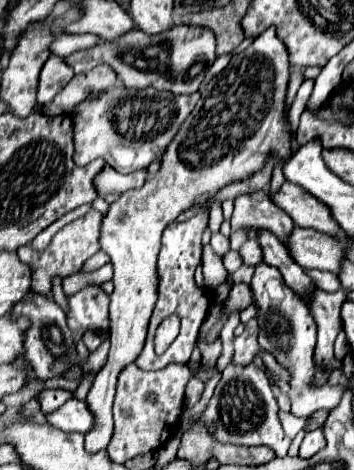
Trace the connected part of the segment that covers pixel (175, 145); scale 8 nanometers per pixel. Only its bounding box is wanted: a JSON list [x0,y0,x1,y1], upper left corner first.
[86,28,290,454]

